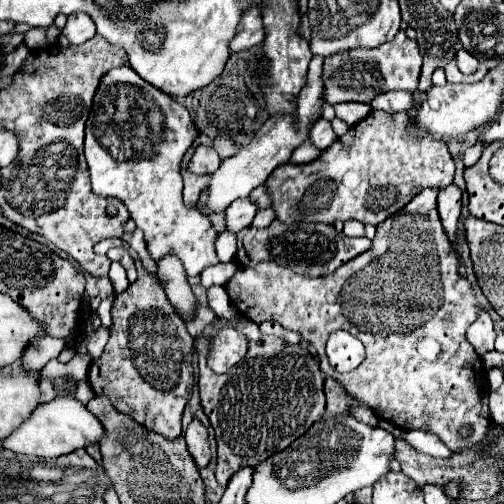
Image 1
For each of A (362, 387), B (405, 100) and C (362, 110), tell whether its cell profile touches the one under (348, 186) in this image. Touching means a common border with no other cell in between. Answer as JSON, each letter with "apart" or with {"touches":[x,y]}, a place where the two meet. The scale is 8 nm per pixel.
{"A":{"touches":[407,203]},"B":{"touches":[389,111]},"C":{"touches":[361,119]}}

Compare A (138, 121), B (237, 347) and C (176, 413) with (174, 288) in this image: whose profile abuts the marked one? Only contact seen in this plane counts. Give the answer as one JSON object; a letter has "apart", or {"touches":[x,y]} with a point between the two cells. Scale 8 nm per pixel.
{"A":{"touches":[179,258]},"B":"apart","C":{"touches":[164,292]}}

